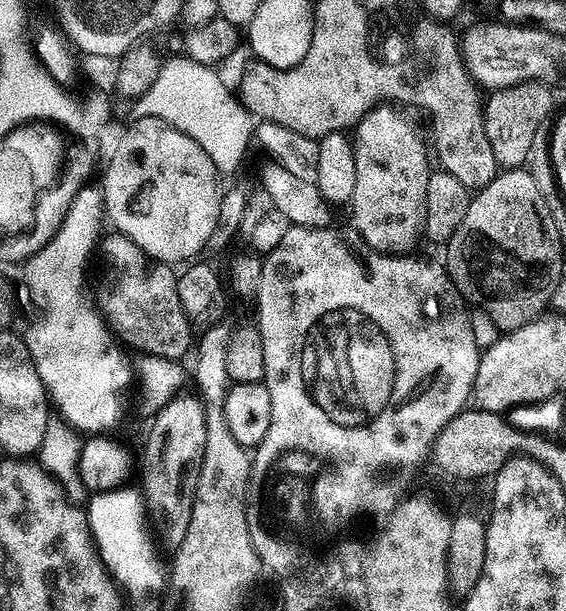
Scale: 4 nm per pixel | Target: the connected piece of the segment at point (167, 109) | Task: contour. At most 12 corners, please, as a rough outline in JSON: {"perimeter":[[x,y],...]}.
{"perimeter":[[164,61],[134,103],[189,135],[222,174],[255,119],[208,64]]}

